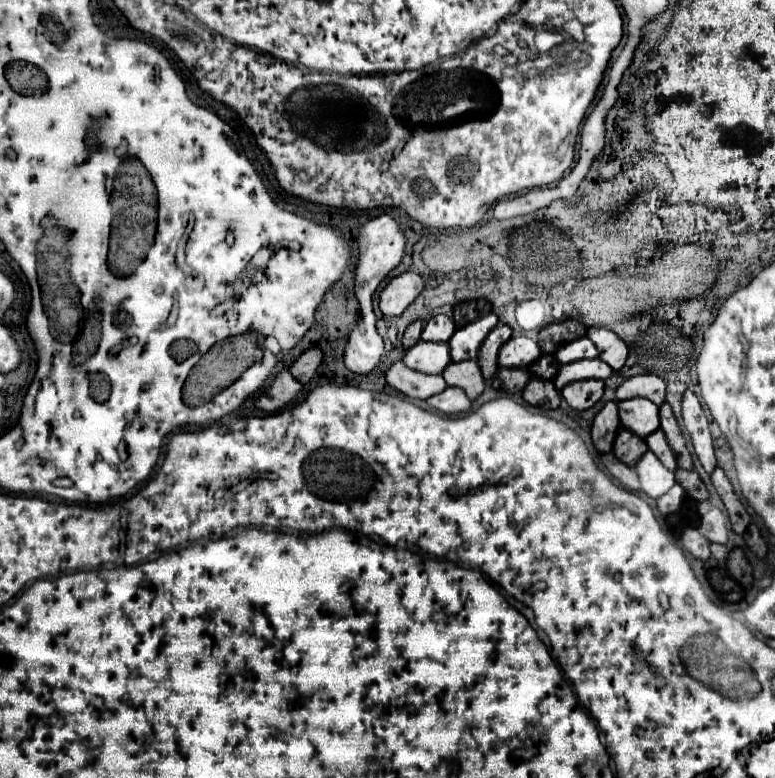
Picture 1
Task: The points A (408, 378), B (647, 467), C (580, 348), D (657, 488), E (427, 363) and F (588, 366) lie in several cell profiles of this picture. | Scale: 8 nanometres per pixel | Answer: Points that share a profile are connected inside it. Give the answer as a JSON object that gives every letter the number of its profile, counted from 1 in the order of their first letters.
{"A":1,"B":2,"C":3,"D":2,"E":4,"F":5}

